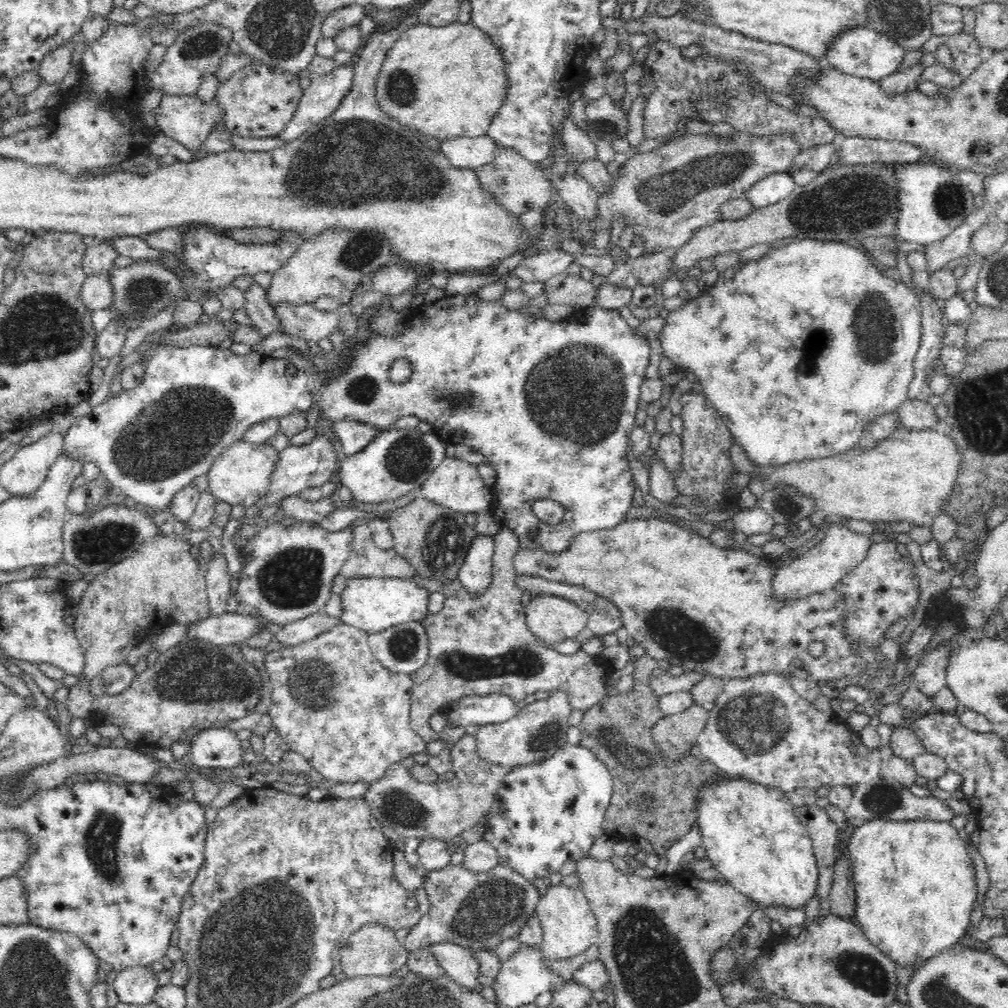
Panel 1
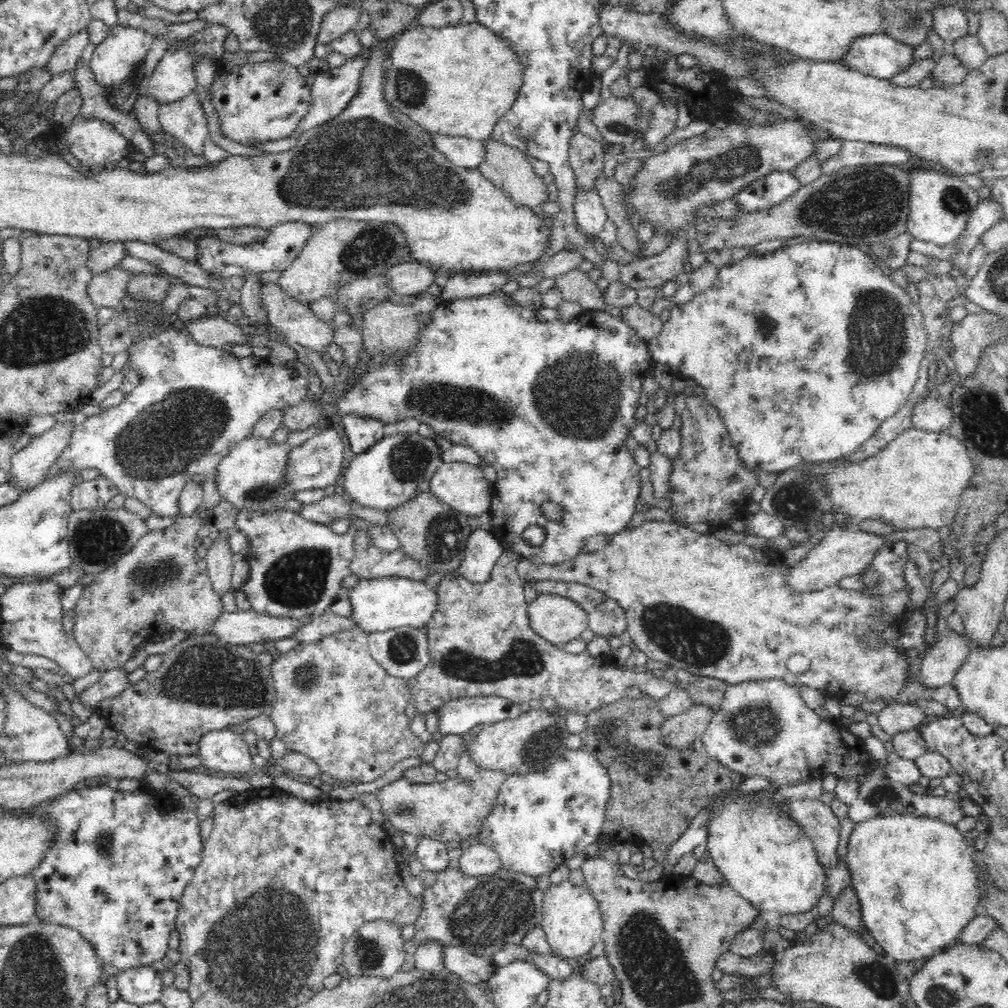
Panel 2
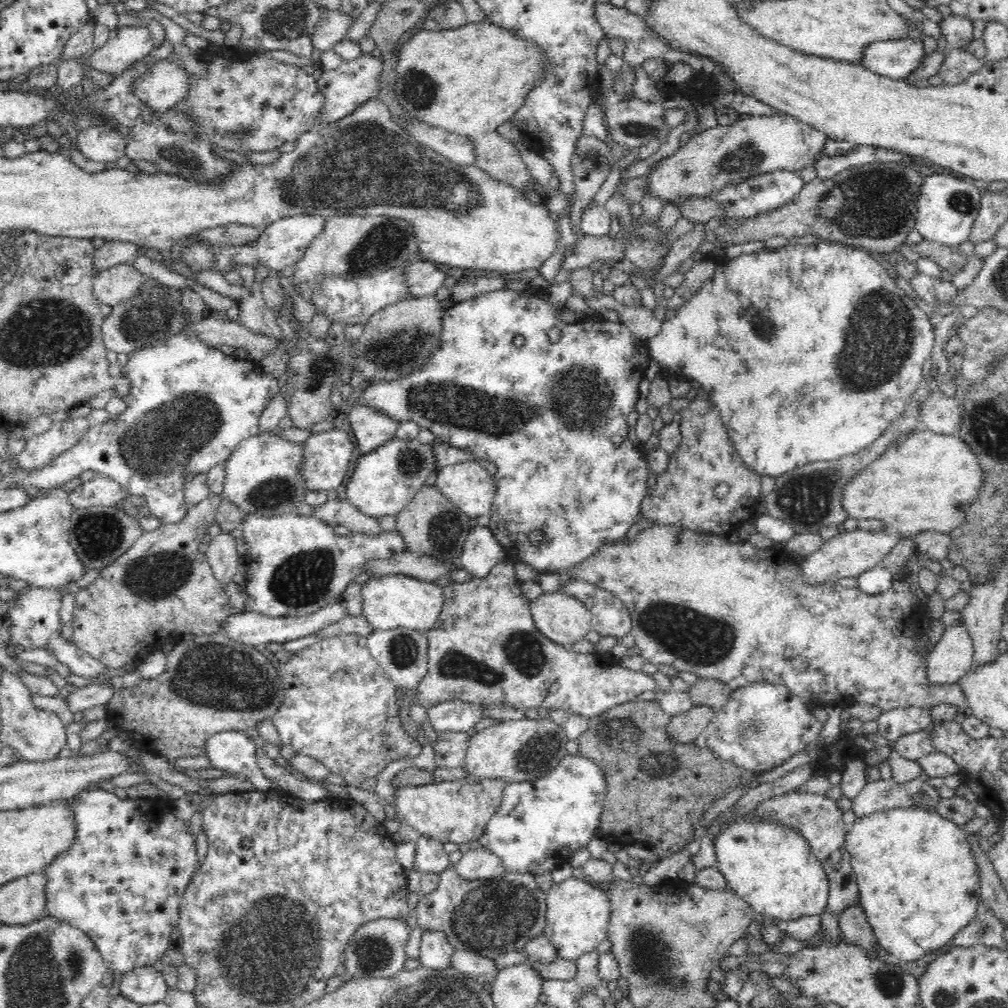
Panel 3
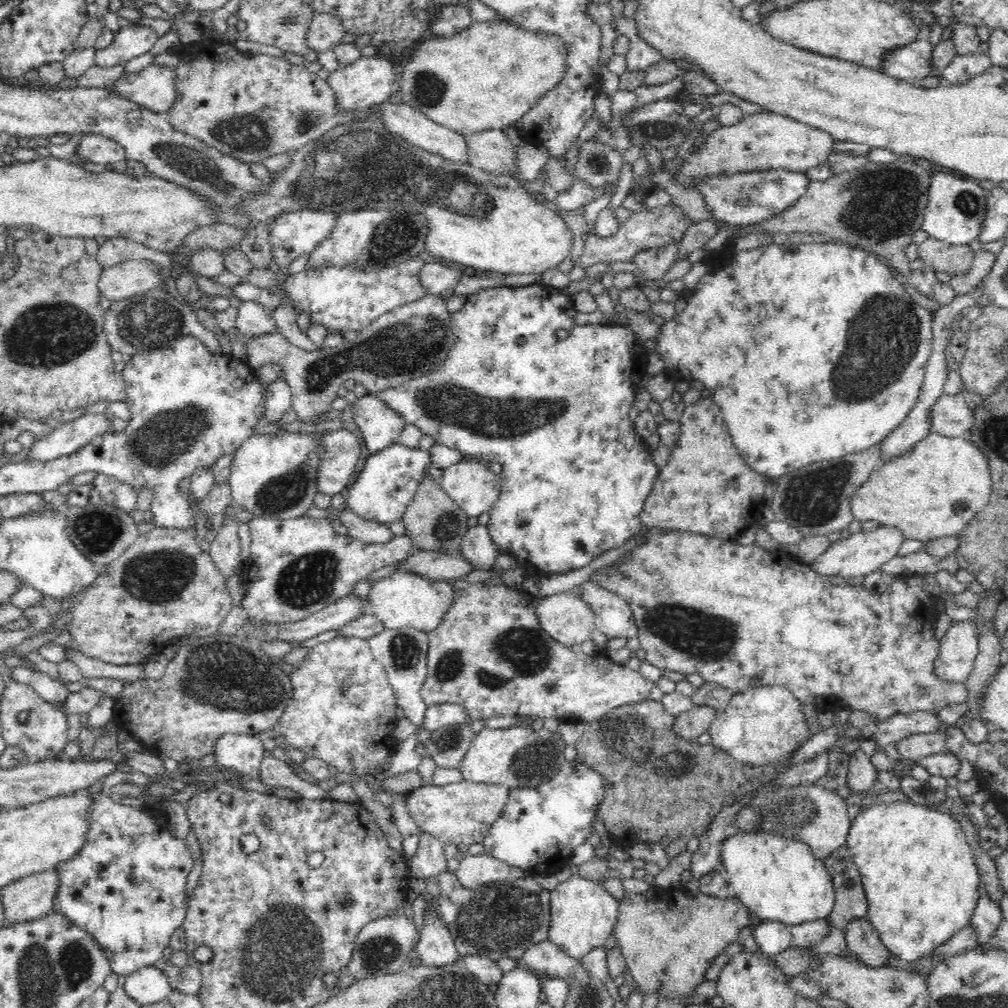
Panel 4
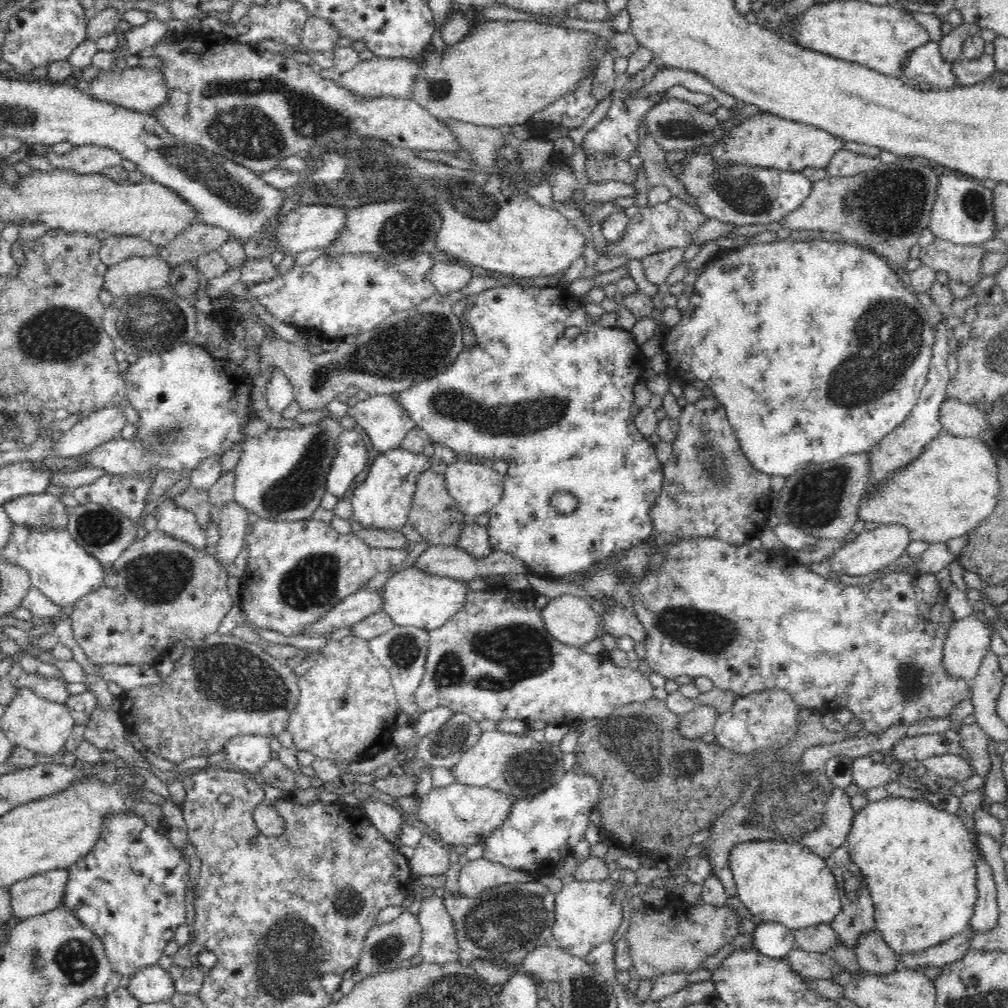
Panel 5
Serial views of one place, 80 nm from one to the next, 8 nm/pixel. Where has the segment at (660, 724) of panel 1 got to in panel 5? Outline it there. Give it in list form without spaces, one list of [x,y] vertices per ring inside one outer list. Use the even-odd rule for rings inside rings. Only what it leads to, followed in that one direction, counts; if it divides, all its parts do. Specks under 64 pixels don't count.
[[[698,704],[692,712],[680,715],[678,730],[686,738],[700,739],[713,731],[719,714],[712,706]]]

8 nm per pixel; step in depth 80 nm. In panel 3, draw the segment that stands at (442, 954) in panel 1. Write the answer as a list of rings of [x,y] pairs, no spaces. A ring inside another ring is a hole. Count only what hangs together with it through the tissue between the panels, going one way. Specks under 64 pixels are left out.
[[[454,950],[450,965],[483,985],[494,982],[499,972],[494,960],[466,950]]]

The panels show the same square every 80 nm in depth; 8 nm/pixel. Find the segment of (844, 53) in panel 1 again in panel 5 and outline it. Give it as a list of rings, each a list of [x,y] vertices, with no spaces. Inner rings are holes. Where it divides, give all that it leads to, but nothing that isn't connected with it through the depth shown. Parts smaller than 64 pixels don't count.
[[[930,41],[912,52],[905,67],[905,79],[914,85],[930,84],[932,91],[950,91],[962,86],[949,62],[940,51],[939,43]]]

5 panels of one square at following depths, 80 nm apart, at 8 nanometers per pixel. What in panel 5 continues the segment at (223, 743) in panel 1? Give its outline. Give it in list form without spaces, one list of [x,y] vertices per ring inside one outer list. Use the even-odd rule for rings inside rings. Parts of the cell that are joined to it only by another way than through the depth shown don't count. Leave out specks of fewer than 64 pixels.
[[[242,735],[230,738],[224,748],[226,761],[258,777],[262,766],[272,759],[270,739],[264,735]]]

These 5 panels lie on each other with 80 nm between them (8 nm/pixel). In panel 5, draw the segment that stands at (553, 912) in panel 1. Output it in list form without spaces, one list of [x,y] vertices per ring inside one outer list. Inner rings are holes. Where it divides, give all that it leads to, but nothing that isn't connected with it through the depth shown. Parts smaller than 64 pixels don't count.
[[[609,877],[590,882],[574,880],[564,884],[556,894],[555,922],[552,928],[556,944],[572,956],[585,958],[596,946],[612,940],[624,916],[621,899],[617,897],[620,891],[618,881]]]

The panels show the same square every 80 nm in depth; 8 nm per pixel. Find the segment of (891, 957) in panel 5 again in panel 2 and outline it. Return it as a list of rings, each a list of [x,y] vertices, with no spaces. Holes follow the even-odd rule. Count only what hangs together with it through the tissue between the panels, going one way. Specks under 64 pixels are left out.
[[[854,887],[844,890],[844,894],[834,902],[830,914],[831,920],[836,921],[844,928],[849,928],[852,932],[858,933],[858,935],[868,932],[862,920],[862,907]]]

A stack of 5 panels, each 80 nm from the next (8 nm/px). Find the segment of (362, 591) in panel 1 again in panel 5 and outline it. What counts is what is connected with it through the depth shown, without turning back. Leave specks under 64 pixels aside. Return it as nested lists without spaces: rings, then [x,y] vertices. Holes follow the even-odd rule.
[[[410,566],[398,572],[382,586],[385,592],[385,612],[397,626],[416,626],[426,631],[437,630],[456,617],[466,606],[470,584],[446,576],[429,574],[421,568]]]

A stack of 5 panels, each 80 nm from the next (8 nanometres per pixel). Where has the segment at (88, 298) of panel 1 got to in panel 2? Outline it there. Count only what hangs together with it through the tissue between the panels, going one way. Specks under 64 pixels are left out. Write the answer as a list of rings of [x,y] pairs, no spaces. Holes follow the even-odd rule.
[[[120,265],[95,274],[88,286],[90,299],[98,308],[107,306],[118,308],[128,299],[128,286],[134,273]]]

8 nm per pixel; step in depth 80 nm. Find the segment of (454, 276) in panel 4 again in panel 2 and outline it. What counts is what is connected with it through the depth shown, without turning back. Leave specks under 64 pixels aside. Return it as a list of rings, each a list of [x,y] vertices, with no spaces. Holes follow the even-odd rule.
[[[416,260],[401,262],[384,272],[390,285],[396,289],[398,296],[422,296],[428,294],[430,286],[436,284],[436,274],[430,266]]]

